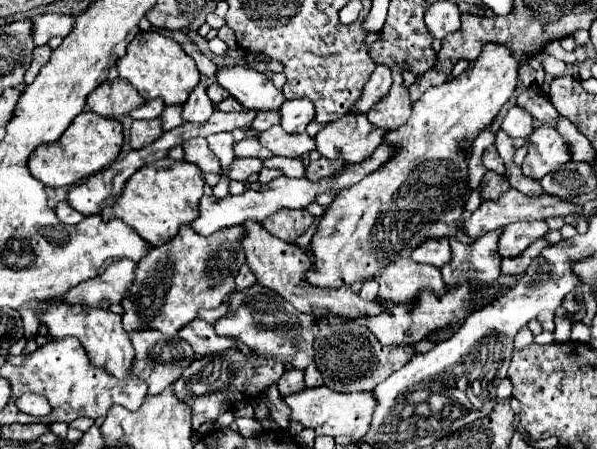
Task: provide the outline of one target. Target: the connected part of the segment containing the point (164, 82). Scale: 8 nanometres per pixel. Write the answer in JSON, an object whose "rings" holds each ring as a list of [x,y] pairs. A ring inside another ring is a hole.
{"rings":[[[141,31],[127,45],[127,53],[117,61],[119,77],[129,81],[143,99],[161,97],[165,105],[185,103],[193,87],[199,83],[199,71],[195,61],[183,51],[183,47],[171,37],[161,35],[159,31]]]}

